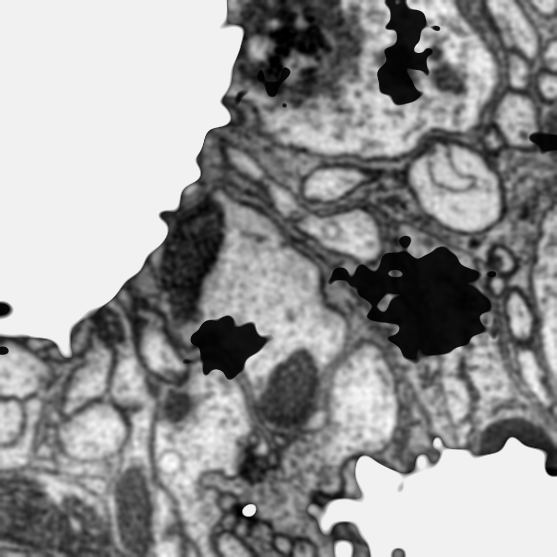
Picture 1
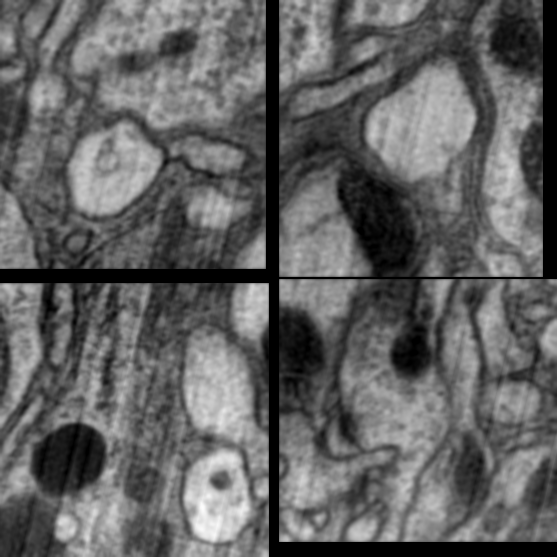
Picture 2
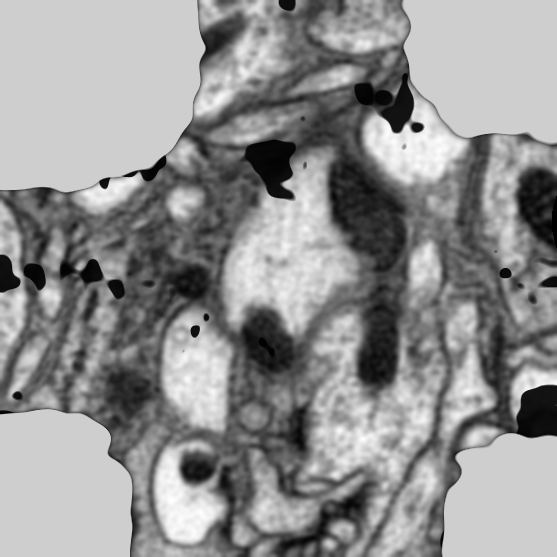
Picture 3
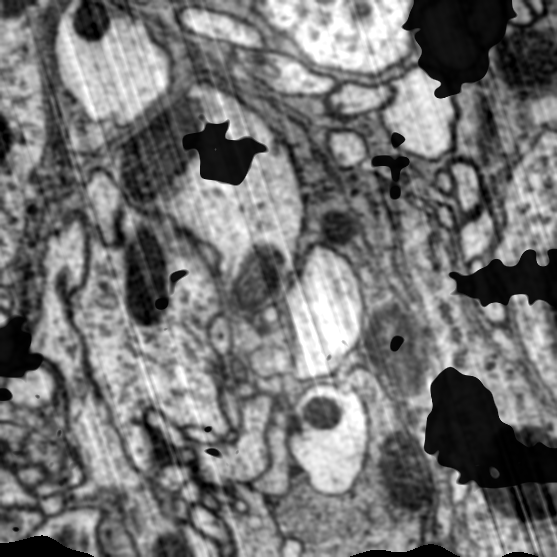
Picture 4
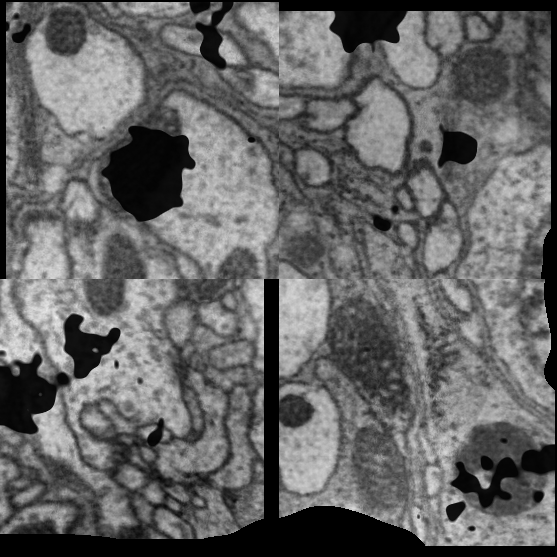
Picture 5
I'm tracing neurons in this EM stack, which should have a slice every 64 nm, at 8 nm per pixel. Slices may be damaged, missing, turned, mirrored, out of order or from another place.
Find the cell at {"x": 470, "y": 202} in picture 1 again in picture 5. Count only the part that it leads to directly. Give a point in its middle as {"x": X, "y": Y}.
{"x": 380, "y": 132}

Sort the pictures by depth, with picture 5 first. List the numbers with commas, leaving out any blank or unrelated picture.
5, 4, 3, 2, 1

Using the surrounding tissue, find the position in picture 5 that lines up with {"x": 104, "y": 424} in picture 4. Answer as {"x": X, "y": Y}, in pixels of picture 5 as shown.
{"x": 65, "y": 423}

